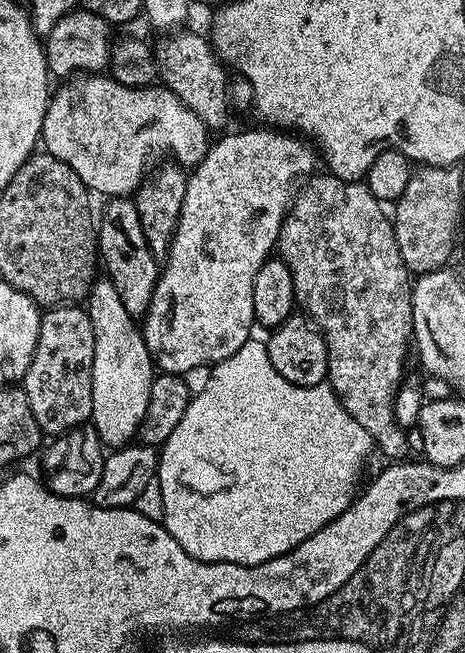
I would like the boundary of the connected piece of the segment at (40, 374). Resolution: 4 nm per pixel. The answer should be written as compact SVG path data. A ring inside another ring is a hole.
M54 306L41 315L38 346L22 381L41 433L59 436L91 419L93 358L93 324L85 307Z

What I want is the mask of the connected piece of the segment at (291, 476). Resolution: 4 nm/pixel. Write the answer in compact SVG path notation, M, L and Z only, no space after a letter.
M250 338L243 346L242 350L238 350L234 354L230 354L230 358L226 358L222 362L211 365L208 376L208 381L201 386L193 395L192 399L188 401L186 406L186 414L182 414L182 422L178 422L178 426L174 426L174 434L170 434L170 438L158 452L158 488L168 488L168 505L162 509L162 512L272 512L272 520L280 520L280 512L320 512L320 518L330 523L333 516L340 516L348 507L350 507L354 493L357 491L356 479L360 476L360 471L364 468L364 459L368 456L368 451L373 451L374 445L372 436L366 429L358 423L355 418L350 415L344 408L344 403L336 396L336 391L327 383L315 384L307 388L306 386L298 386L294 382L290 382L286 378L282 378L282 374L278 374L278 370L274 370L274 362L270 362L270 354L268 353L268 345L263 339Z

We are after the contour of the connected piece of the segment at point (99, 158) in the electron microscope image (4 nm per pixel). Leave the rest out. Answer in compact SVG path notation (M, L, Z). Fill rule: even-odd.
M77 74L65 79L60 89L51 93L44 119L42 144L47 155L58 158L82 178L82 182L93 193L101 192L104 198L128 198L135 193L145 175L144 167L148 164L151 152L164 152L169 148L173 152L175 163L181 166L195 166L208 153L210 147L210 129L207 124L194 114L194 110L182 107L174 93L165 91L160 86L131 88L112 79L108 74ZM180 111L180 120L172 116ZM172 116L168 124L164 119ZM180 132L180 140L174 137Z

